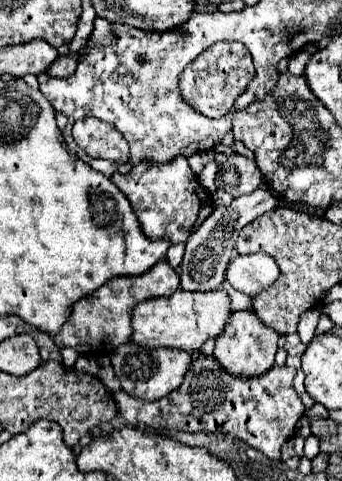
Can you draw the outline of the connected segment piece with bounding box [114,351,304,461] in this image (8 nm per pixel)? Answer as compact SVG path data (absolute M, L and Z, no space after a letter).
M194 353L192 369L186 373L184 383L170 395L158 401L144 401L118 391L114 395L120 415L130 425L150 425L156 429L186 429L186 431L222 431L234 435L250 447L262 451L270 459L280 459L282 443L296 435L296 423L304 415L304 405L292 387L296 369L274 365L266 375L254 379L242 379L228 375L220 369L214 357Z

